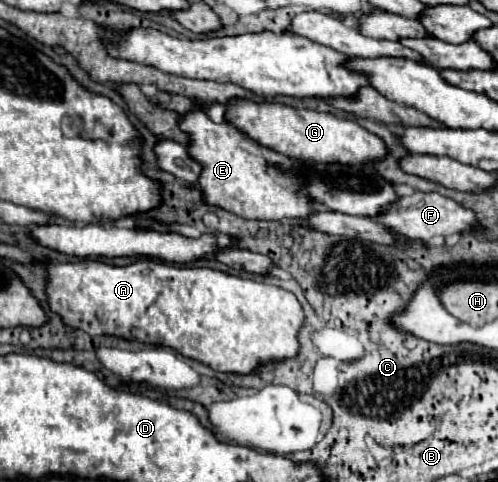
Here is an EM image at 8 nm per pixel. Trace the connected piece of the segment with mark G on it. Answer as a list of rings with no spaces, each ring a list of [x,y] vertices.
[[[232,98],[226,104],[226,122],[254,138],[258,144],[278,150],[290,158],[302,158],[306,162],[342,162],[342,164],[366,164],[386,154],[384,142],[358,126],[352,120],[336,118],[328,112],[314,112],[308,108],[292,108],[278,102],[254,102],[248,98]]]

